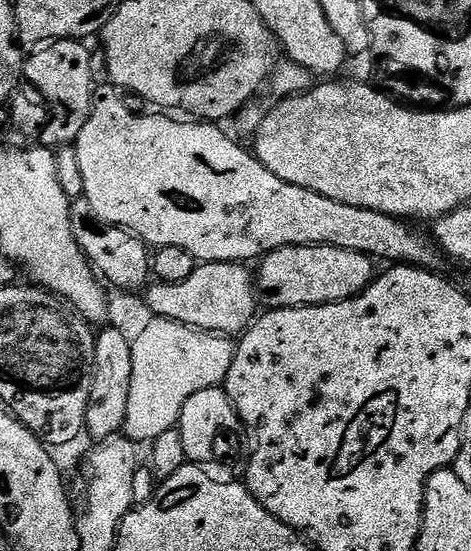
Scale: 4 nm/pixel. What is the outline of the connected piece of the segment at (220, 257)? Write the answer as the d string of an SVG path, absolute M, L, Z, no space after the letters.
M104 85L95 92L92 101L92 112L82 125L82 133L78 133L75 141L76 152L78 153L78 165L82 169L82 185L84 186L84 198L90 201L94 208L97 219L124 227L137 235L149 248L159 249L162 247L173 247L174 249L186 249L200 263L244 263L253 259L259 260L271 251L277 251L283 247L337 247L338 249L350 249L354 253L362 253L373 260L389 259L387 262L392 265L407 265L410 267L423 267L425 269L439 268L442 255L439 250L430 242L427 234L419 235L411 231L409 224L398 221L395 215L378 213L370 209L358 209L354 205L346 205L342 201L334 201L330 197L322 197L322 193L314 193L311 189L302 189L298 185L290 185L290 181L282 181L282 177L274 177L266 165L262 165L256 159L251 150L248 151L240 143L235 143L226 132L223 126L212 121L184 121L179 123L179 118L169 117L164 113L152 113L156 115L135 115L130 108L124 104L125 96L115 86Z

